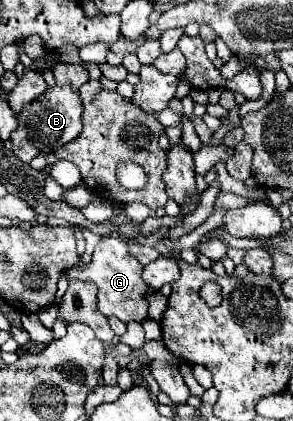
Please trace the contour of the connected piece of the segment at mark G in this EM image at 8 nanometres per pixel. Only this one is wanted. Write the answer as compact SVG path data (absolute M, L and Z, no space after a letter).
M109 236L99 242L89 264L85 264L83 268L69 268L65 272L71 276L71 280L91 280L99 286L97 306L105 316L117 316L121 322L143 322L147 318L147 302L143 300L147 284L141 278L141 270L143 264L129 254L127 244L121 238Z

